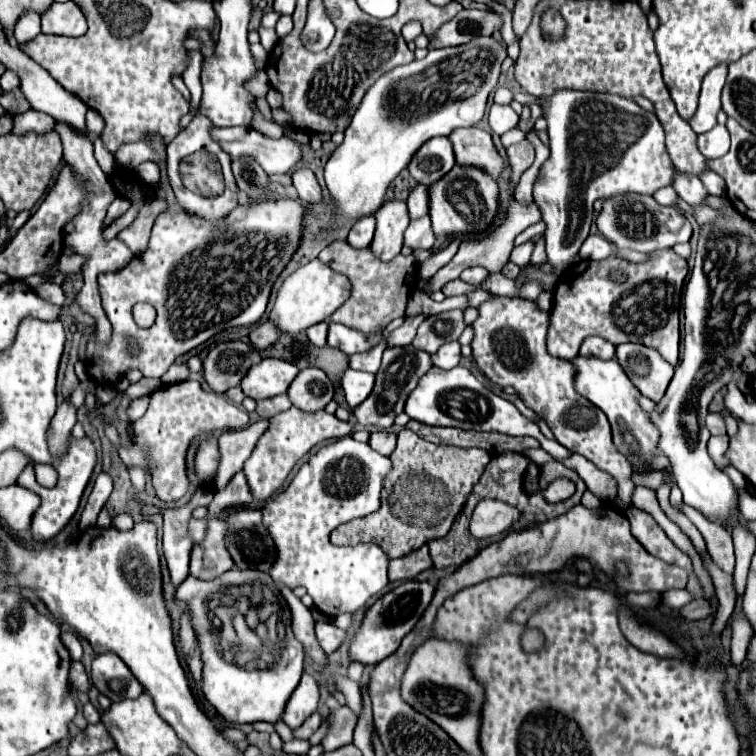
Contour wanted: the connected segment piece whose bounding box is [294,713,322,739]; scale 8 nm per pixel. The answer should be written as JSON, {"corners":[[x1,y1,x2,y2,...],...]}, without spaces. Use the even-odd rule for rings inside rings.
{"corners":[[314,713,314,715,310,715,298,729,294,729,294,737,296,739,308,739,318,727,320,727,320,723,322,723,322,719,320,719,320,713]]}

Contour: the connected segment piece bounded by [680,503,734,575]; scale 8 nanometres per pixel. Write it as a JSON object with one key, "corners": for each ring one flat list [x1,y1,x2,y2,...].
{"corners":[[680,503,682,513,696,525,696,529,702,533,706,541,706,549,712,555,712,559,726,571,734,573,734,549,732,549,732,535,722,525,716,527,716,523,710,523,702,513,694,511,694,507,688,507,686,503]]}

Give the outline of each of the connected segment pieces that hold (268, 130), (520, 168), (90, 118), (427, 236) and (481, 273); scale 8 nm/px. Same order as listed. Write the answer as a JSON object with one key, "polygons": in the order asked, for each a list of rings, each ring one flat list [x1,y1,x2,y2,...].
{"polygons":[[[256,104,253,105,253,110,252,129,256,129,256,131,262,133,262,135,268,135,268,137,280,137,280,135,284,135,284,127,278,125,278,123,274,123,274,121,264,119]],[[524,139,506,149,508,167,510,167,510,185,512,189,518,185,520,175,534,163,534,147]],[[88,109,88,113,86,113,86,127,88,127,88,131,90,131,92,135,98,135,100,129,104,129,102,123,104,123,104,121,100,119,100,115,98,115,94,109]],[[428,215,416,221,410,221,406,233,404,233,404,245,410,249,432,249,434,245,434,233]],[[472,267,472,269,466,269,466,271,462,271,462,275,460,275,462,281,472,283,472,285,480,285,486,277,488,277,488,271,486,271,484,267]]]}

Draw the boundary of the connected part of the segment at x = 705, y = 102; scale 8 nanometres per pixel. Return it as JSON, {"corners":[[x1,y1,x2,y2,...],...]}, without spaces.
{"corners":[[728,65,714,67,702,81,702,91,700,91,700,103,696,113,690,117,691,128,696,134,710,131,717,124,717,114,720,111,720,93,726,81]]}

